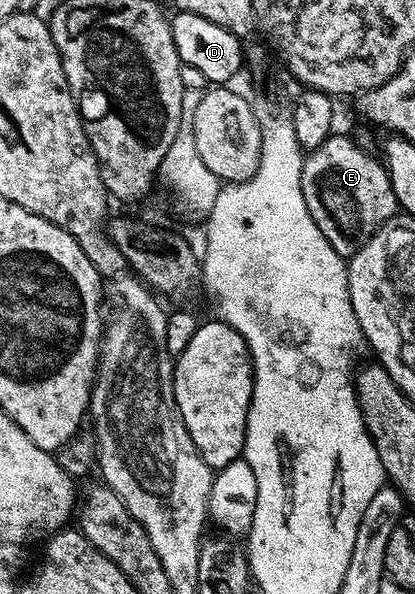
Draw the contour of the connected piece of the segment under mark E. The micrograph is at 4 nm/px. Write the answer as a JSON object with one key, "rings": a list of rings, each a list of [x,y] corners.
{"rings":[[[332,133],[318,149],[304,158],[301,189],[305,193],[305,205],[309,205],[313,221],[317,221],[317,229],[325,233],[329,245],[333,245],[333,249],[337,249],[337,253],[344,257],[356,255],[367,244],[372,233],[399,211],[399,202],[393,193],[387,168],[376,156],[374,159],[373,156],[366,155],[353,140],[346,139],[339,133]]]}

